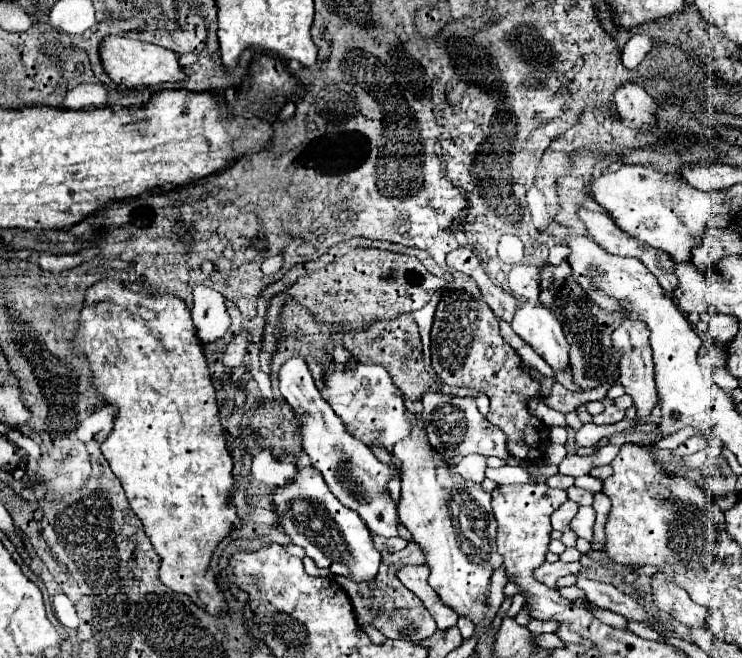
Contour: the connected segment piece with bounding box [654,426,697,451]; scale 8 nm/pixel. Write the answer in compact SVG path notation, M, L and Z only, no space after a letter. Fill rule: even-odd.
M691 426L681 429L679 432L672 434L654 445L656 450L675 450L678 446L683 444L690 437L697 434L697 430Z

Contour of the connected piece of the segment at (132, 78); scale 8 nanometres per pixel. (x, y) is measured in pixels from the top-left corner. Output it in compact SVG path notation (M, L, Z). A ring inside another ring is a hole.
M109 36L99 46L101 62L105 66L105 72L115 84L123 84L127 88L137 86L155 86L163 82L181 82L185 78L183 66L179 64L179 56L173 50L167 50L163 46L121 38L121 36Z

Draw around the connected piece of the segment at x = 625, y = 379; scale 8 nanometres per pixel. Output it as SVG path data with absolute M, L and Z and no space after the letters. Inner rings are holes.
M633 314L623 318L621 326L613 332L613 344L623 352L623 360L619 364L619 370L621 370L619 382L625 386L625 392L633 398L633 402L637 406L637 416L647 416L653 410L653 406L657 404L657 388L655 388L655 378L653 378L651 346L647 346L647 342L649 342L647 328Z

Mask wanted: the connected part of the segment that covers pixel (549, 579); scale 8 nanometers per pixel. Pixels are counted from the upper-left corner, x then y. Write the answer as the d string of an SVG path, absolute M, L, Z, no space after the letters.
M557 560L557 562L545 562L543 566L535 568L535 570L533 570L533 576L535 576L535 580L539 580L541 584L545 584L545 586L549 586L549 588L555 588L555 584L557 584L557 580L559 580L561 576L577 574L579 570L581 570L581 564L579 564L579 562L565 564L565 562L561 562L561 560Z

